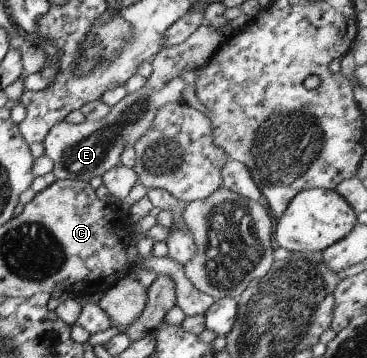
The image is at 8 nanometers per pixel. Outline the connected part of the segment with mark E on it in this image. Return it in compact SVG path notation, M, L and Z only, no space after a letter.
M179 78L166 82L160 90L152 90L144 84L135 92L125 94L116 104L110 107L110 112L102 120L81 123L54 124L41 142L44 146L43 154L53 162L52 174L56 179L82 180L87 182L94 176L102 176L104 172L119 165L120 152L126 146L134 146L144 132L148 130L153 121L154 114L164 104L181 100L181 95L186 83Z

